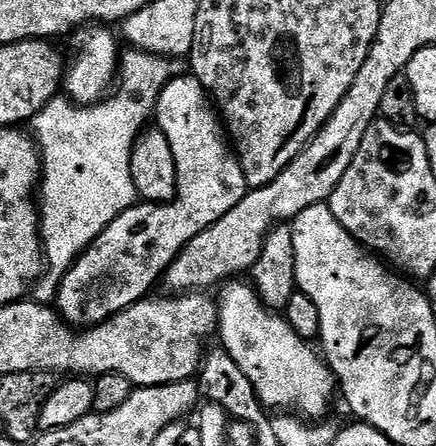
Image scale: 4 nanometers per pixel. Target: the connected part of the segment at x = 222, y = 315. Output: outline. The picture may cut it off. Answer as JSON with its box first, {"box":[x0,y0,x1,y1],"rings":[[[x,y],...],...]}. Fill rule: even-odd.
{"box":[217,281,339,421],"rings":[[[229,281],[220,288],[219,306],[217,309],[217,325],[219,328],[220,346],[225,348],[231,357],[235,357],[235,365],[247,373],[247,381],[255,389],[255,393],[260,397],[261,404],[267,409],[279,407],[285,413],[296,413],[309,421],[324,420],[325,414],[329,411],[329,406],[333,403],[333,394],[336,396],[339,391],[339,384],[333,372],[329,369],[329,364],[316,350],[312,351],[310,344],[304,339],[300,339],[291,329],[291,325],[278,312],[270,311],[252,286],[245,281]]]}

